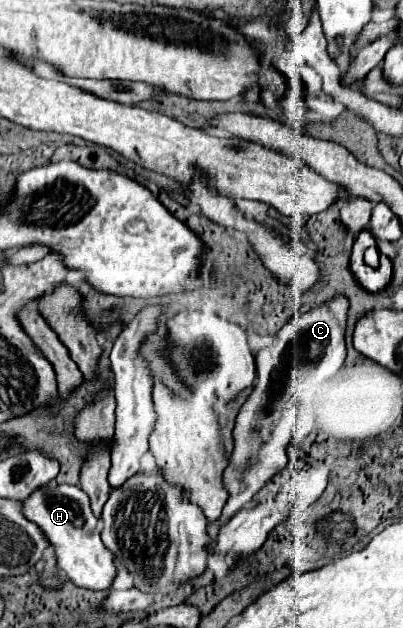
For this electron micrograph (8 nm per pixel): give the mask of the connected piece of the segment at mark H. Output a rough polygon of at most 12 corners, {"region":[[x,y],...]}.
{"region":[[45,484],[21,502],[57,566],[81,588],[117,572],[89,498]]}

